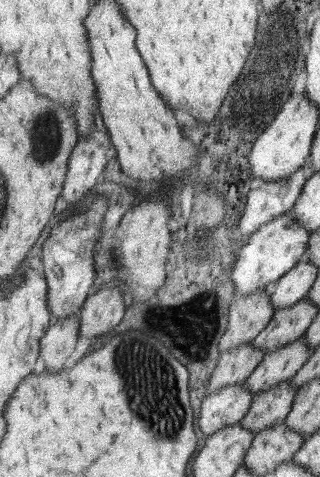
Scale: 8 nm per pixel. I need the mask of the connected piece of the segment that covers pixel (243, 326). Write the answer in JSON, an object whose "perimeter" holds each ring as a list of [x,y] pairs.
{"perimeter":[[[271,290],[253,295],[243,295],[232,301],[229,307],[229,325],[221,338],[220,351],[236,349],[254,341],[274,318]]]}

